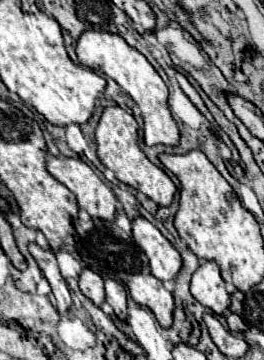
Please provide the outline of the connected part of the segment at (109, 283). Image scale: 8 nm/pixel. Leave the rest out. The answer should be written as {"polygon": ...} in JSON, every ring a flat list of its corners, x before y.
{"polygon":[[105,279,105,301,113,307,113,311,119,319,127,319,127,293,125,293,125,285,121,285,121,281]]}

